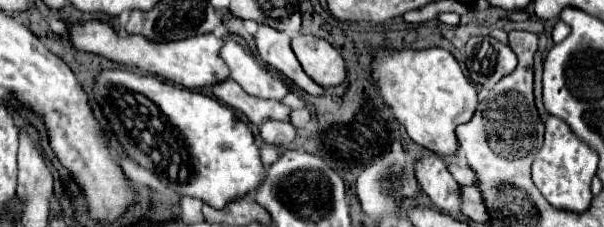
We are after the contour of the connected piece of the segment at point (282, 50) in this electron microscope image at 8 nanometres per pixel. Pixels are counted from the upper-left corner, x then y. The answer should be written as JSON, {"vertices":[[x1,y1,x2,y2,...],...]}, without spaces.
{"vertices":[[261,25,259,33,255,35,255,43,259,49,259,55,265,63,281,71,285,77,289,77,297,87,301,87,305,93,313,97,323,97,325,89,317,85,299,65,295,53,291,51,291,37,279,31,273,31,271,27]]}

